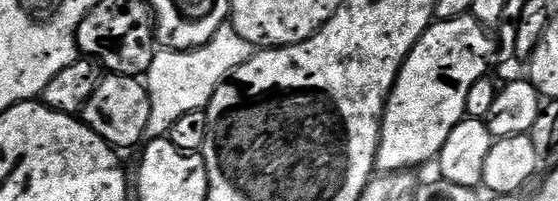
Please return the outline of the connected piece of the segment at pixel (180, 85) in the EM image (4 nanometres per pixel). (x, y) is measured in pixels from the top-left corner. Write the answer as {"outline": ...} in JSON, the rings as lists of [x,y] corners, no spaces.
{"outline":[[[229,23],[222,25],[220,31],[216,31],[216,35],[208,39],[208,43],[195,49],[159,48],[144,75],[144,84],[150,100],[146,137],[165,138],[176,119],[188,115],[188,111],[205,110],[216,87],[220,87],[220,83],[224,83],[230,73],[236,71],[236,67],[248,63],[248,59],[252,59],[255,52],[255,45],[242,38],[240,31],[236,31],[236,27]]]}

